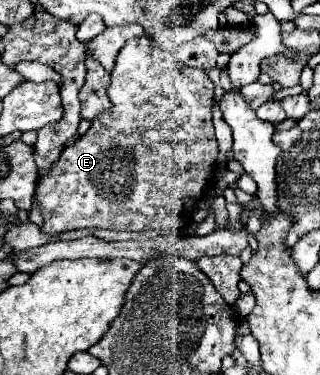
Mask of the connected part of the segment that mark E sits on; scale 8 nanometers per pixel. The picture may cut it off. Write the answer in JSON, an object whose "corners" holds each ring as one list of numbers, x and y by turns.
{"corners":[[150,38,128,40,118,52,108,88,112,108,100,114,90,130,74,144,62,150,60,160,52,166,36,188,36,200,42,206,46,234,102,228,102,230,184,230,190,222,194,204,212,186,212,174,218,162,218,142,212,124,214,82,204,70,174,70,172,54,160,50]]}

